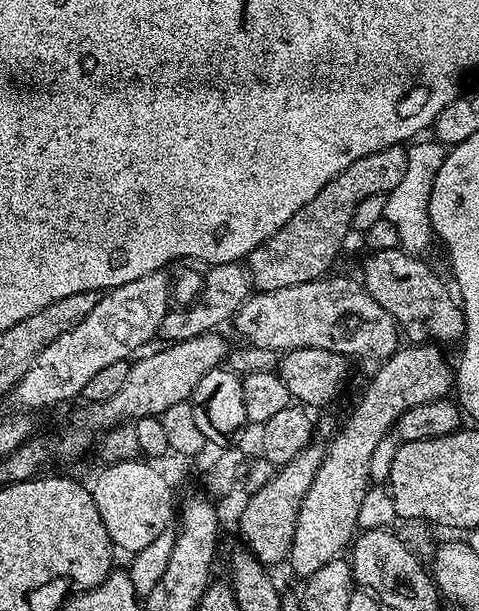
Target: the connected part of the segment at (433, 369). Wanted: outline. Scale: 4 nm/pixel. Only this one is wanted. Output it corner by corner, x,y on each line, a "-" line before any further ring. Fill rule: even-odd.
429,342
427,344
414,344
409,343
405,346
400,346
393,353
392,356
389,356
383,361
379,366
380,369
372,376
372,381
368,384
368,389
360,396
360,405
353,410
352,413
348,416
348,421
340,428
340,433
333,438
332,441
328,444
328,449
325,447
323,449
321,458
320,458
320,469
314,474
314,482
310,482
310,490
306,490
306,498
300,504
300,510
298,512
298,522
296,523
296,529
294,530
294,538
292,539
292,550
290,553
290,565
294,571
300,575
300,578
310,577
316,570
322,568
325,564
330,562
332,559
339,557
341,553
345,551
351,545
354,537
357,535
358,529
361,527
360,524
360,511
364,508
364,499
368,496
368,484
370,485
370,454
374,454
374,446
378,446
378,442
383,436
389,435
393,431
396,419
400,417
406,410
410,410
410,406
422,406
422,402
434,402
435,400
445,399
453,391
454,388
454,368
450,363
448,365
448,360
444,357
444,352
439,343

